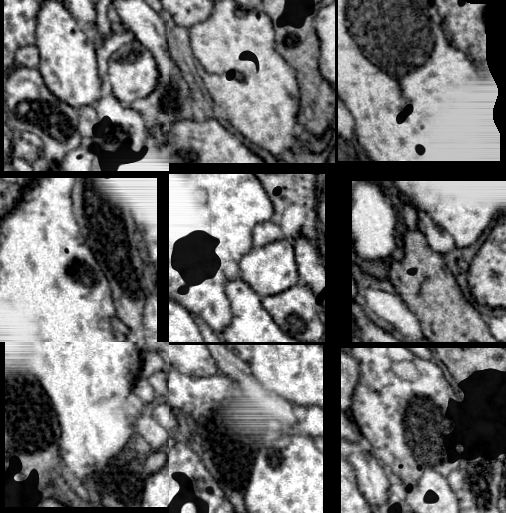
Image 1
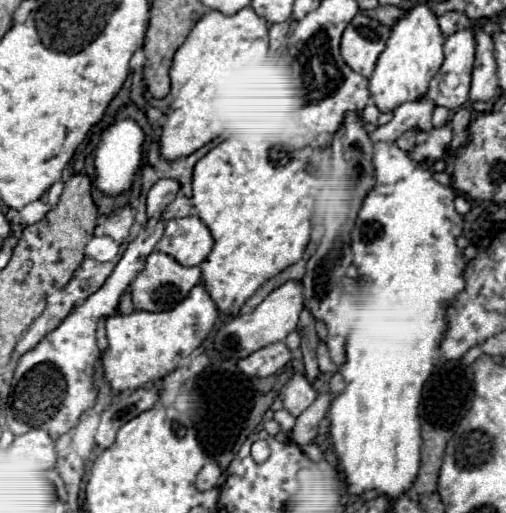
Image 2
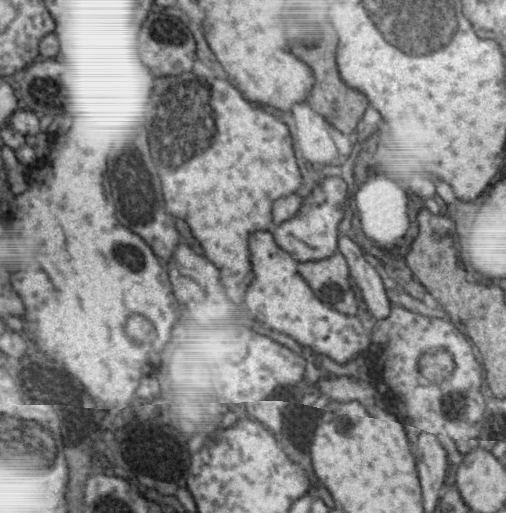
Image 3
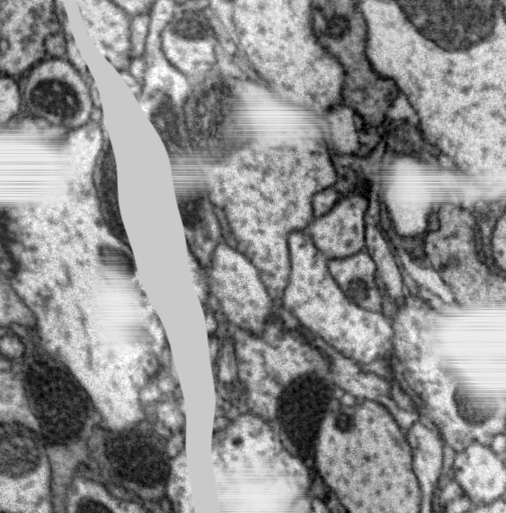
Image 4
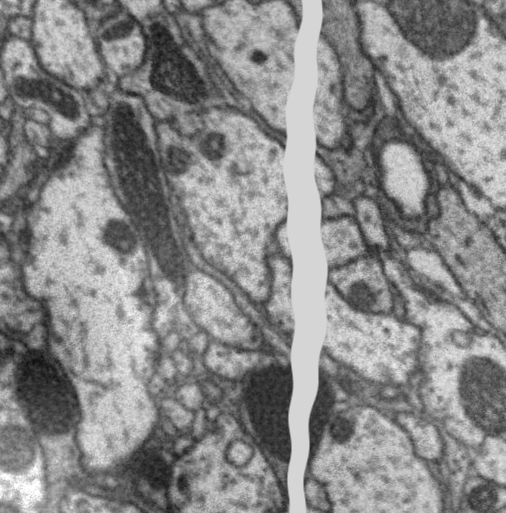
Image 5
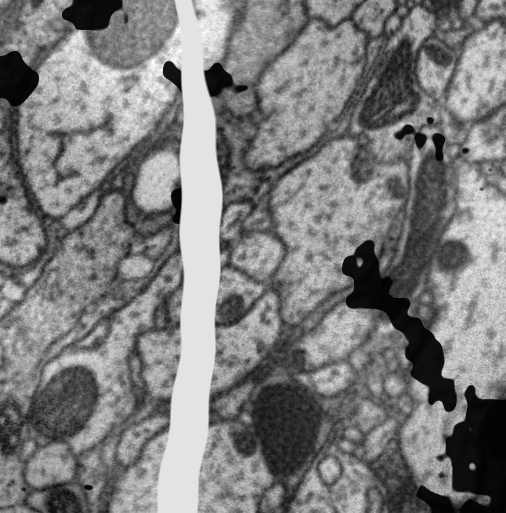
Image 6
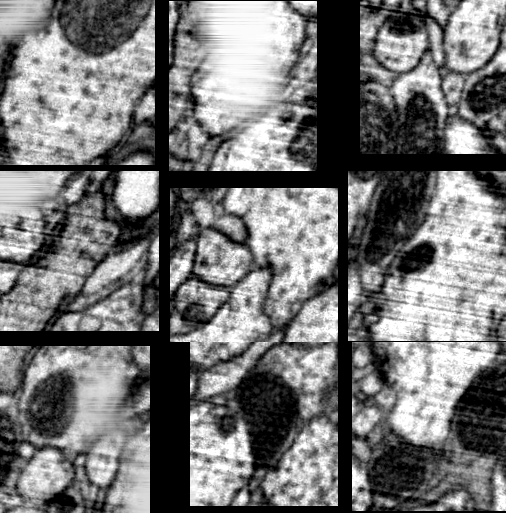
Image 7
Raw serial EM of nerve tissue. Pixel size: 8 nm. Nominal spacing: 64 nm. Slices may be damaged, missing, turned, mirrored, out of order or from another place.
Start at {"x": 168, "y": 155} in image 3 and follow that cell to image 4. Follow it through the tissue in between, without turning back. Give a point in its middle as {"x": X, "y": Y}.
{"x": 262, "y": 161}

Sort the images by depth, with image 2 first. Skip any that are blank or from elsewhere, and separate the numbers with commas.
2, 6, 5, 1, 7, 4, 3

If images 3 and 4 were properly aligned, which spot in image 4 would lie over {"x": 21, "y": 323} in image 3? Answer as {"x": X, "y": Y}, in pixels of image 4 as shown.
{"x": 25, "y": 327}

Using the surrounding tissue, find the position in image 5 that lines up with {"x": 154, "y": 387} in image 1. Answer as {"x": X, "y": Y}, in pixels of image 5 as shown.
{"x": 177, "y": 369}

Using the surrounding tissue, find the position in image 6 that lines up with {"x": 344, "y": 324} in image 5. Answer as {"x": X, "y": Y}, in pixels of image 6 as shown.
{"x": 243, "y": 337}

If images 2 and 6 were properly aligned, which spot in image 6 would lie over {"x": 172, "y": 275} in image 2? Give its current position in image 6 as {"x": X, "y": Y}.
{"x": 240, "y": 289}

